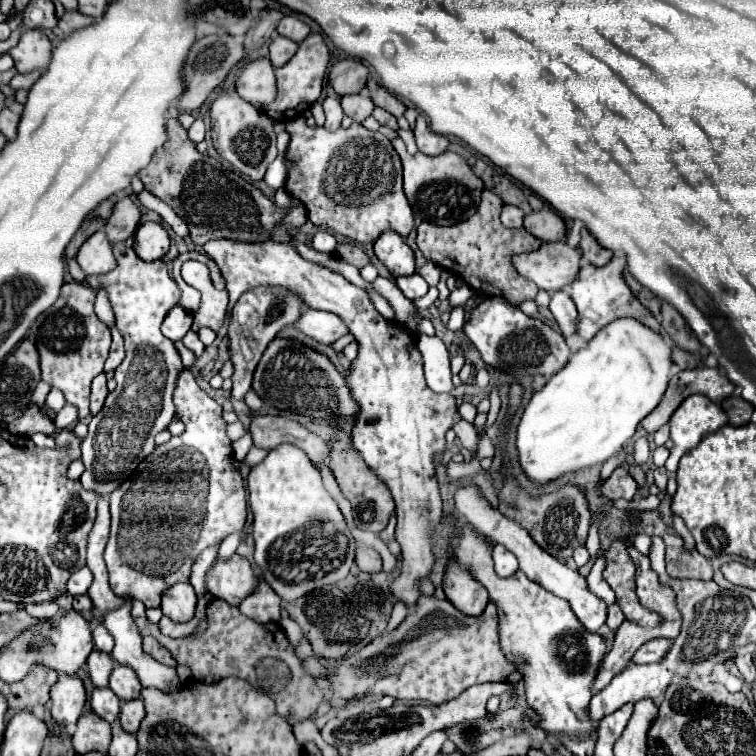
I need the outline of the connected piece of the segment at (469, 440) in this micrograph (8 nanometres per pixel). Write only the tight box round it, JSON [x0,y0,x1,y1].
[454,420,478,452]

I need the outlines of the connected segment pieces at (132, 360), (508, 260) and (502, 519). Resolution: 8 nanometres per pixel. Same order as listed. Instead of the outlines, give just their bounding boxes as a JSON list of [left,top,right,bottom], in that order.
[[80,242,182,496],[418,190,540,306],[454,484,606,632]]

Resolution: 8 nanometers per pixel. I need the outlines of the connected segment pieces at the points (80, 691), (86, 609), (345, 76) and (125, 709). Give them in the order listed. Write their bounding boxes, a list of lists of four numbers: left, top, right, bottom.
[[50,674,86,726],[72,594,92,614],[328,58,368,96],[120,698,146,734]]

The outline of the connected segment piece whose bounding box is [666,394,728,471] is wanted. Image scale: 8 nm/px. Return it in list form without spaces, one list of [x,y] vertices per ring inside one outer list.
[[[702,394],[688,396],[670,418],[670,440],[674,446],[670,448],[666,462],[676,460],[677,471],[680,458],[686,450],[696,448],[702,436],[708,436],[726,424],[728,420],[724,410],[710,398]]]

